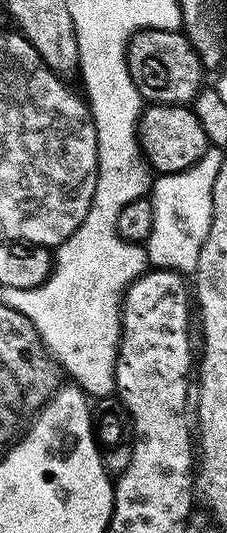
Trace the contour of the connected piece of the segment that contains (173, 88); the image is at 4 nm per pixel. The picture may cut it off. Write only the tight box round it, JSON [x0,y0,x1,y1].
[125,29,203,106]

